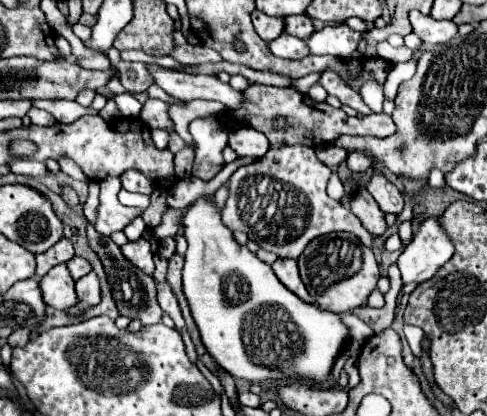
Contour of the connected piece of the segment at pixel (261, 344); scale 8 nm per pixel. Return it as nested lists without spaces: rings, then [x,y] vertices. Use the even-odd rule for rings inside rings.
[[[212,194],[200,196],[192,202],[182,218],[184,236],[188,240],[182,284],[206,350],[234,378],[252,382],[286,378],[306,378],[314,384],[326,382],[334,360],[338,358],[342,346],[348,340],[348,328],[340,322],[338,314],[322,310],[316,304],[306,304],[296,294],[292,294],[284,284],[278,282],[276,274],[268,264],[264,264],[246,246],[240,246],[234,240],[232,232],[222,224],[220,208],[212,202],[212,198]]]

